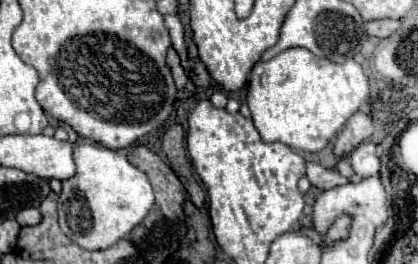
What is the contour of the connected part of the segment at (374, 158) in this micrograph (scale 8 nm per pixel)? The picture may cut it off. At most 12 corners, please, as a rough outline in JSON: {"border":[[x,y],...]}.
{"border":[[362,142],[350,152],[350,164],[362,178],[380,170],[378,144]]}

